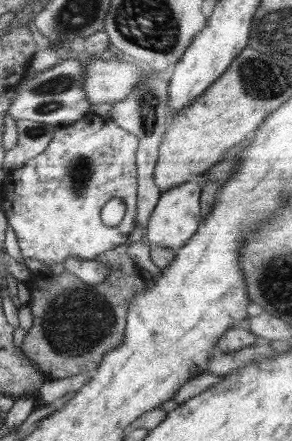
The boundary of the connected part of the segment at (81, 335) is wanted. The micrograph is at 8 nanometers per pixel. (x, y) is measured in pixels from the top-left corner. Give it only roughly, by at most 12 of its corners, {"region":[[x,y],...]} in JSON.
{"region":[[128,244],[101,284],[32,275],[22,351],[46,379],[93,376],[149,286]]}

